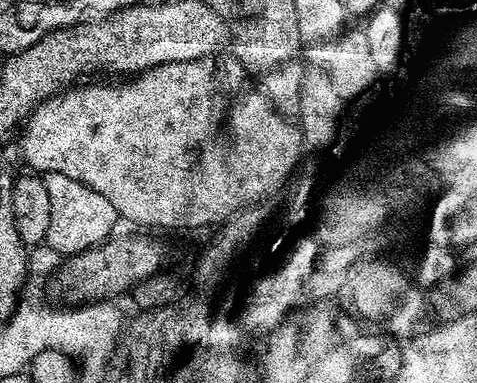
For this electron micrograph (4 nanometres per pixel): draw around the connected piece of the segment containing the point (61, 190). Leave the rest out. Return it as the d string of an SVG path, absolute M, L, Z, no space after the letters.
M46 171L42 178L46 198L50 201L50 223L46 225L44 237L44 243L50 249L56 250L62 257L77 255L86 249L97 247L117 230L118 216L114 205L110 205L102 193L94 193L94 189L82 185L82 181L74 181L74 177L66 177L66 173Z

